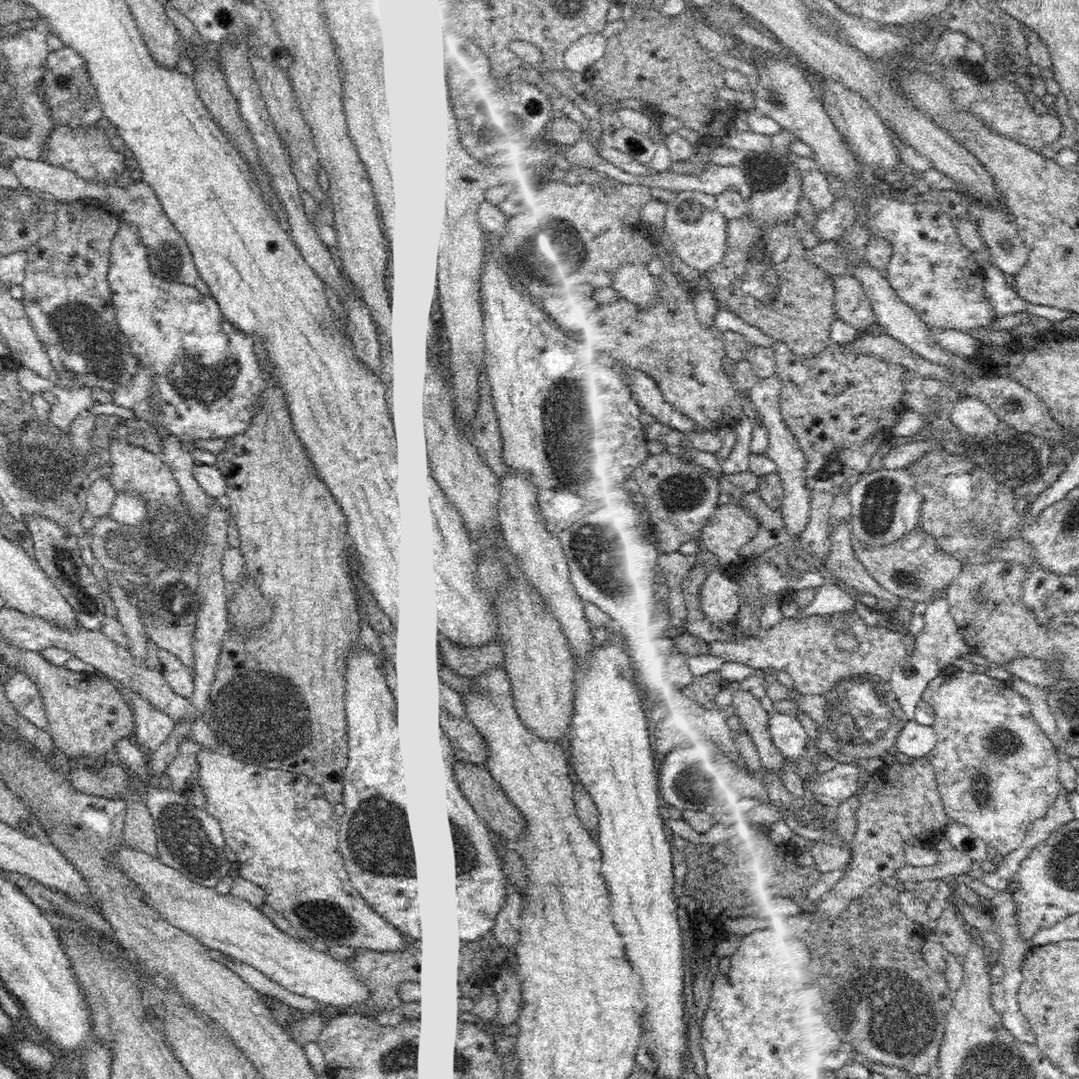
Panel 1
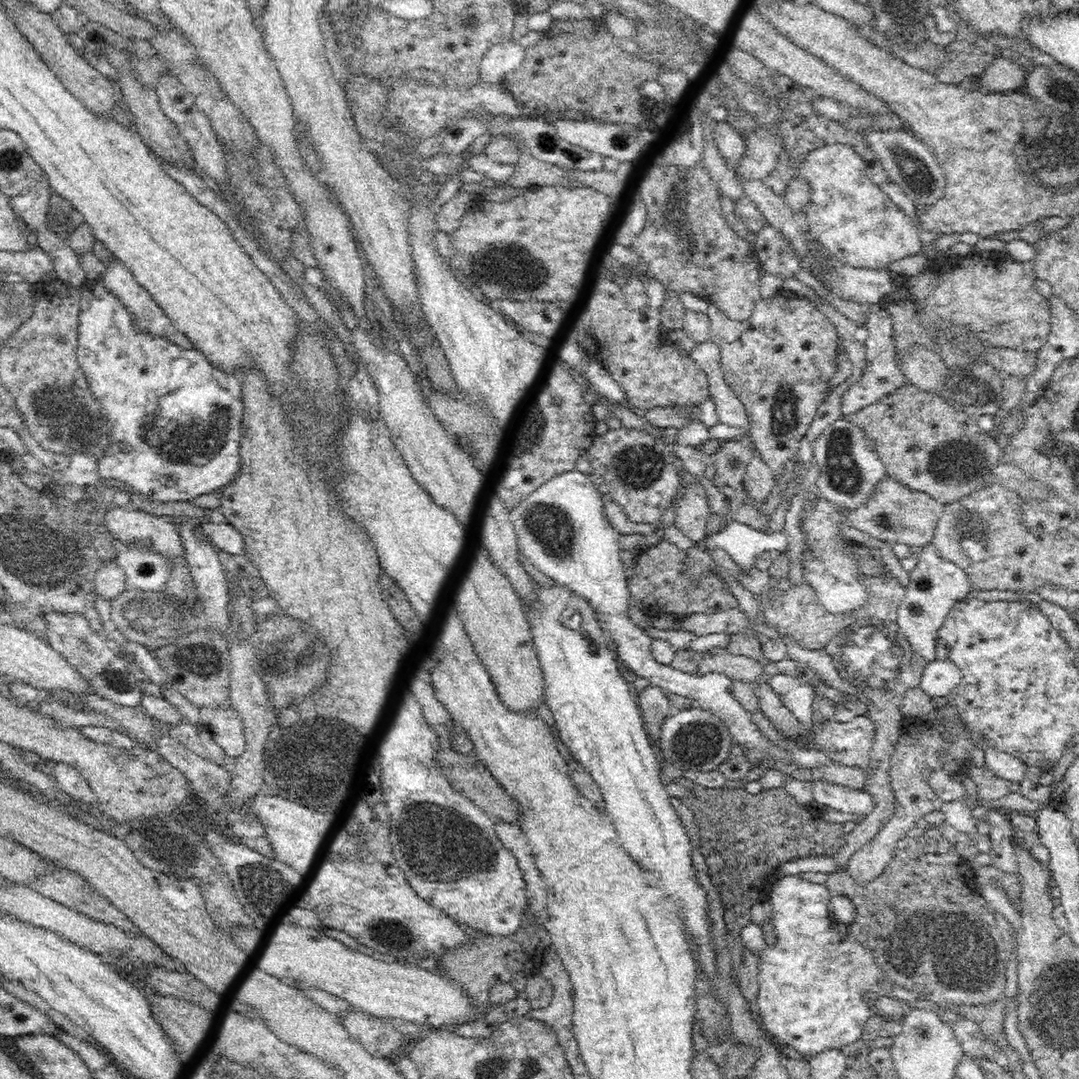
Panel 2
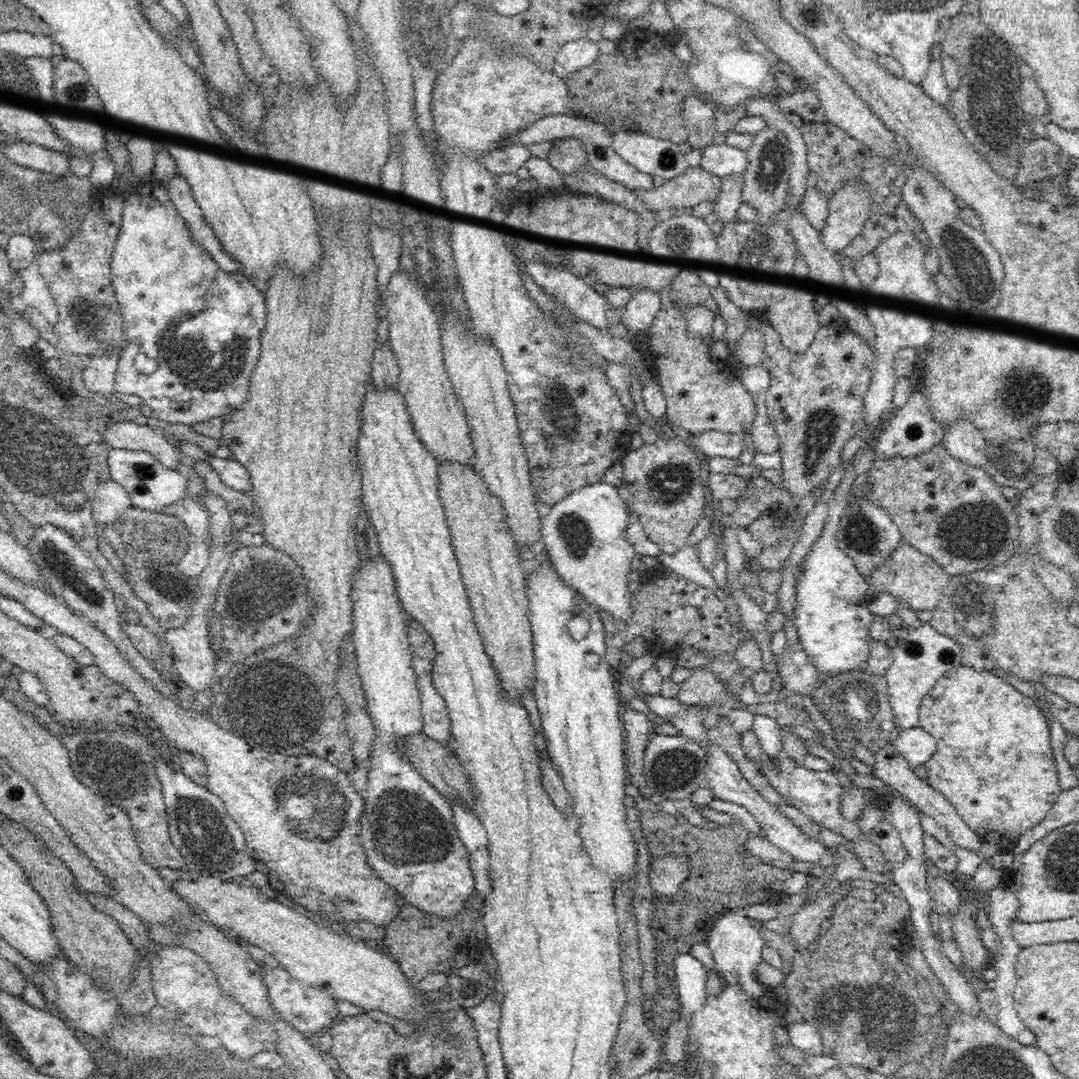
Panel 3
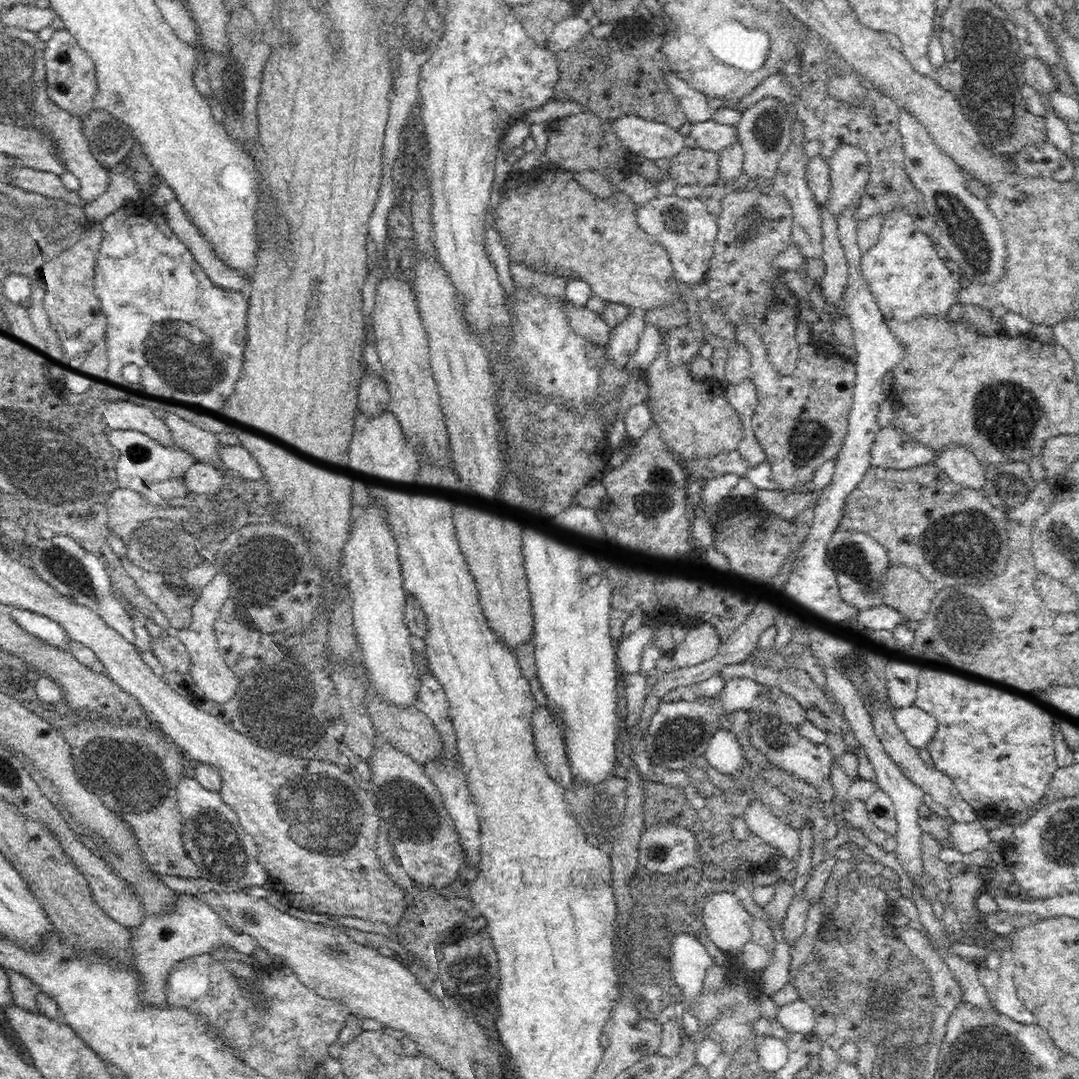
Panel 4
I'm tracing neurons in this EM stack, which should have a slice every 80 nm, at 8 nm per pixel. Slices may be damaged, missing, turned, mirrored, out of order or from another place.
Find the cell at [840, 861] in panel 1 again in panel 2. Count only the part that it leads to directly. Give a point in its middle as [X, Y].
[859, 802]

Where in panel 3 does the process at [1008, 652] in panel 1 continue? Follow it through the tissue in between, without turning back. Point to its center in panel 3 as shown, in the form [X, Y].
[1004, 617]

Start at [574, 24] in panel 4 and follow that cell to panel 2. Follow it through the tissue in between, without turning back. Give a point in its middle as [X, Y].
[503, 59]

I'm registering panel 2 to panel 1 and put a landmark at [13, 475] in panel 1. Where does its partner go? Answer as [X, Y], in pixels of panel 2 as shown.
[15, 563]

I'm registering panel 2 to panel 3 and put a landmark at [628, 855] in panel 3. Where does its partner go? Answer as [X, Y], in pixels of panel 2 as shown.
[671, 832]

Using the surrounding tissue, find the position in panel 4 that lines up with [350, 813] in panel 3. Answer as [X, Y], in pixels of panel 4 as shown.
[359, 822]

